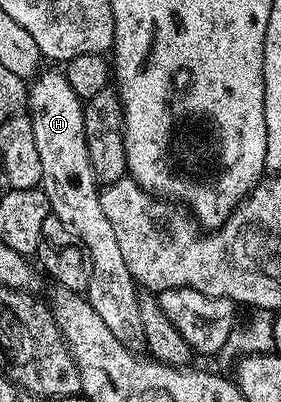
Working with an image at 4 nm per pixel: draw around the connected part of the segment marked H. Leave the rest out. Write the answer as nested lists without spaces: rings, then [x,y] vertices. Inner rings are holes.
[[[57,71],[46,78],[38,77],[28,87],[27,110],[33,119],[35,144],[39,147],[39,160],[43,163],[40,189],[49,200],[50,211],[63,220],[75,236],[79,236],[91,256],[91,284],[87,291],[91,308],[99,312],[103,324],[107,324],[107,329],[119,344],[123,344],[123,348],[135,355],[144,355],[147,335],[143,332],[143,319],[139,312],[139,287],[123,260],[119,240],[115,240],[115,232],[103,213],[101,190],[91,168],[91,158],[87,156],[83,99],[71,84],[67,84],[64,73]]]

